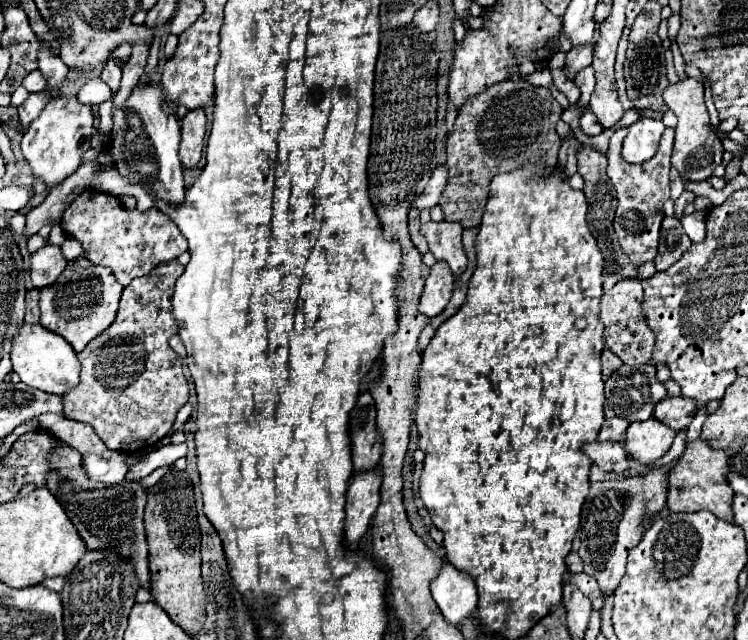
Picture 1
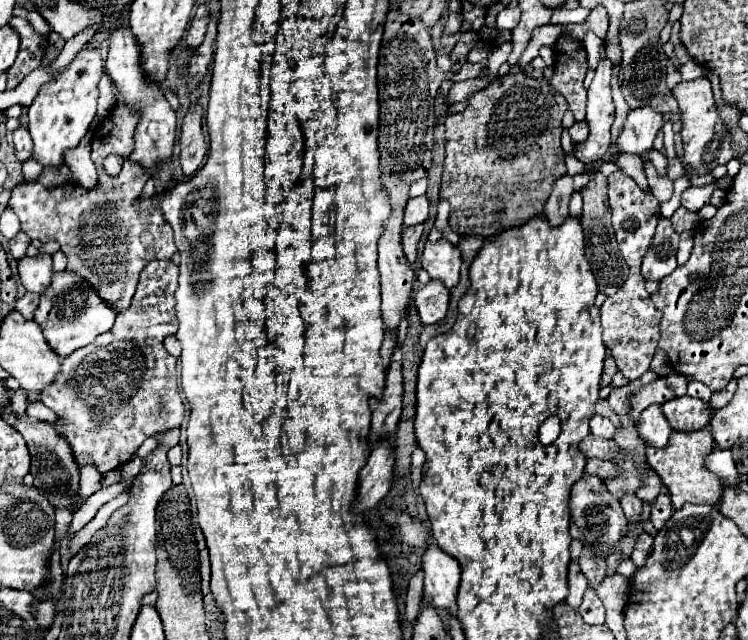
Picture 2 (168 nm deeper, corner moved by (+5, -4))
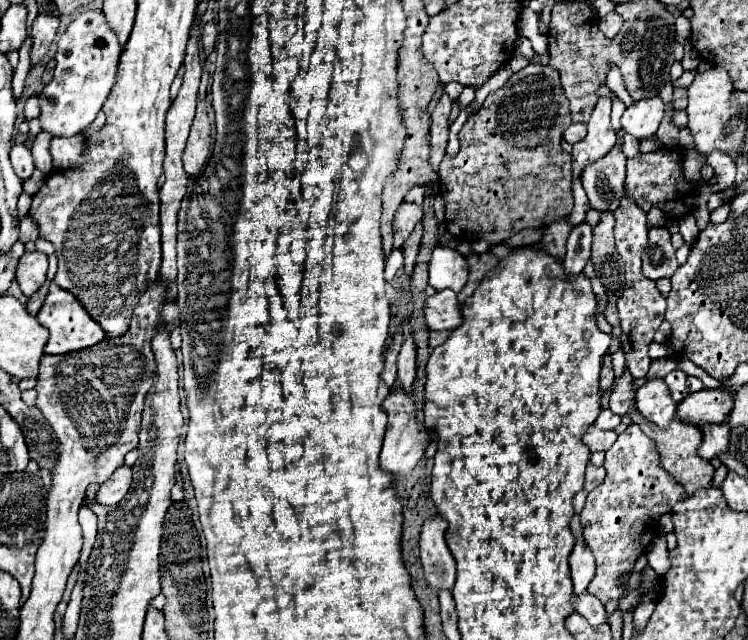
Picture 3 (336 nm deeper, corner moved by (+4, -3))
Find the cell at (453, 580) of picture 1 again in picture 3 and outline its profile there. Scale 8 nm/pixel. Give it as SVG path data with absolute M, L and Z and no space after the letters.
M440 516L426 520L420 534L420 560L424 578L434 590L452 590L456 580L456 560L444 540L446 524Z

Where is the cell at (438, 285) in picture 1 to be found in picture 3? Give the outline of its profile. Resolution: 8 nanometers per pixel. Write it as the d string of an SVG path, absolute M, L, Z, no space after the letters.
M440 290L428 296L424 306L424 316L430 330L454 330L462 322L456 292Z

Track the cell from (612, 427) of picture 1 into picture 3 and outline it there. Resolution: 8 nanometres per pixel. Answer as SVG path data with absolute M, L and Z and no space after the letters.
M602 410L602 414L596 418L596 422L594 422L598 428L602 428L602 430L614 430L618 424L620 424L620 416L616 416L614 412L610 412L610 410Z

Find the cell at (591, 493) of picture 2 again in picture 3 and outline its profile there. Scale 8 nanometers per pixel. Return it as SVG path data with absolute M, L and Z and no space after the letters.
M588 464L586 468L586 482L584 482L584 490L592 490L594 482L602 482L604 480L604 468L596 468L592 464Z

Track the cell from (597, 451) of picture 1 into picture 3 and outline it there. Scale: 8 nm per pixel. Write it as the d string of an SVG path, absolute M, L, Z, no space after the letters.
M590 426L586 430L582 442L590 448L590 452L600 452L600 450L606 452L616 442L616 432L606 432L606 430L600 430L596 426Z

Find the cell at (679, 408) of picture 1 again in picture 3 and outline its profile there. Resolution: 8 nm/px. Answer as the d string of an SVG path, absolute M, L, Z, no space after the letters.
M700 390L688 394L676 406L676 416L694 426L722 424L732 410L732 394L726 390Z

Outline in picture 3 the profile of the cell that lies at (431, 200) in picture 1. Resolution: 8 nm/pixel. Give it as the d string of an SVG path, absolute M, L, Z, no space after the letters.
M402 202L396 220L394 220L394 248L400 248L402 242L410 236L414 226L422 220L422 206L414 202Z

